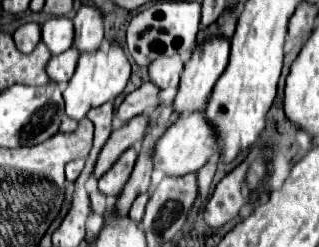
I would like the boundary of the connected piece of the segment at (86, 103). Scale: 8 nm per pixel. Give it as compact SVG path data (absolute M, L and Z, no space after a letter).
M117 40L109 42L107 52L101 48L99 48L99 52L83 52L83 56L79 56L79 64L77 64L73 78L67 82L67 86L63 90L67 116L81 120L81 118L85 118L85 114L91 108L101 106L105 102L113 102L125 90L129 76L131 76L131 64Z

